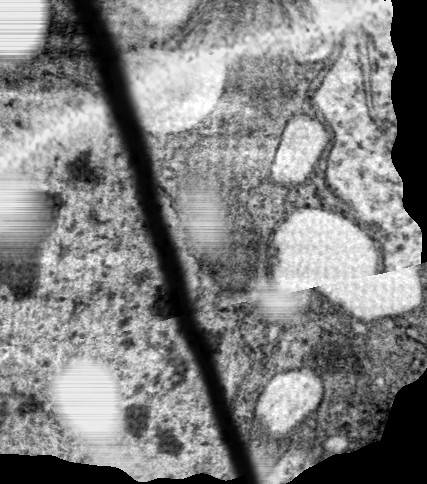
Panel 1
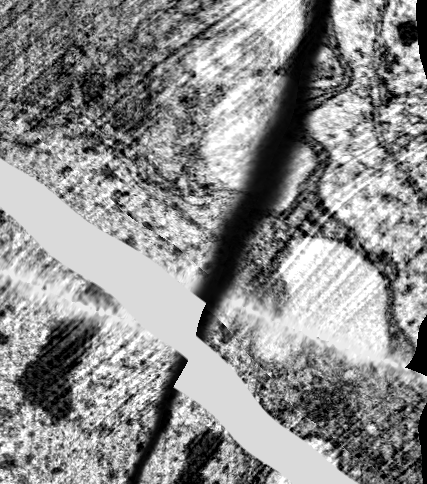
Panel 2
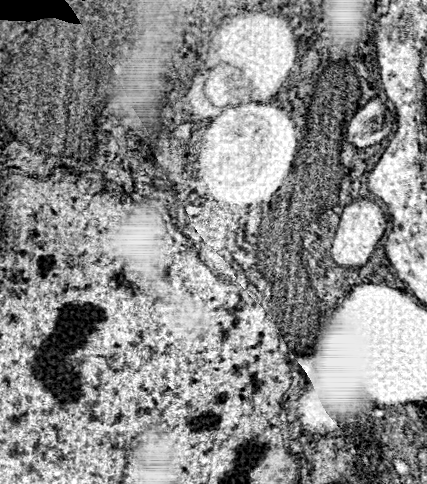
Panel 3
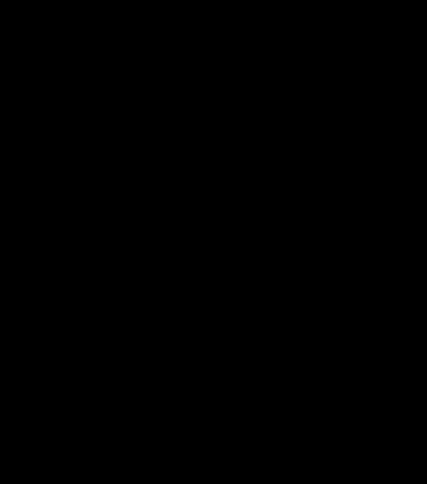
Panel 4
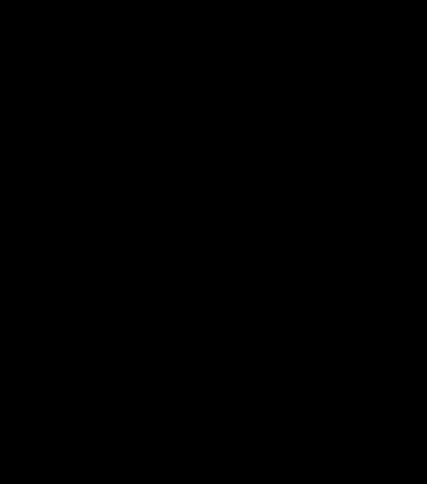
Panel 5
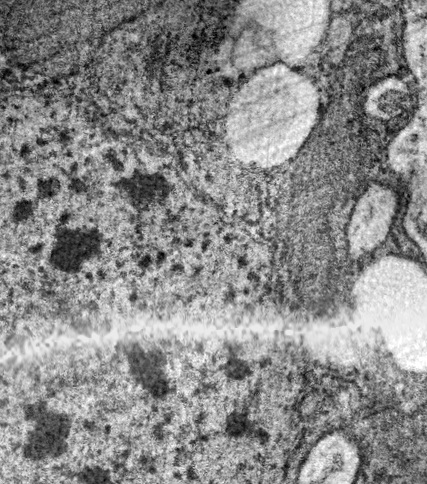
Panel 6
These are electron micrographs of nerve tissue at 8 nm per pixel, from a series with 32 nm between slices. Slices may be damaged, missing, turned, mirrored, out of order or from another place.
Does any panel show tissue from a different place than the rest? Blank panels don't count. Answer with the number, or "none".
none

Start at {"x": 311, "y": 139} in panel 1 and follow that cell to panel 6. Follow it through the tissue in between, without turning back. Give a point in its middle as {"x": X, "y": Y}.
{"x": 369, "y": 225}

